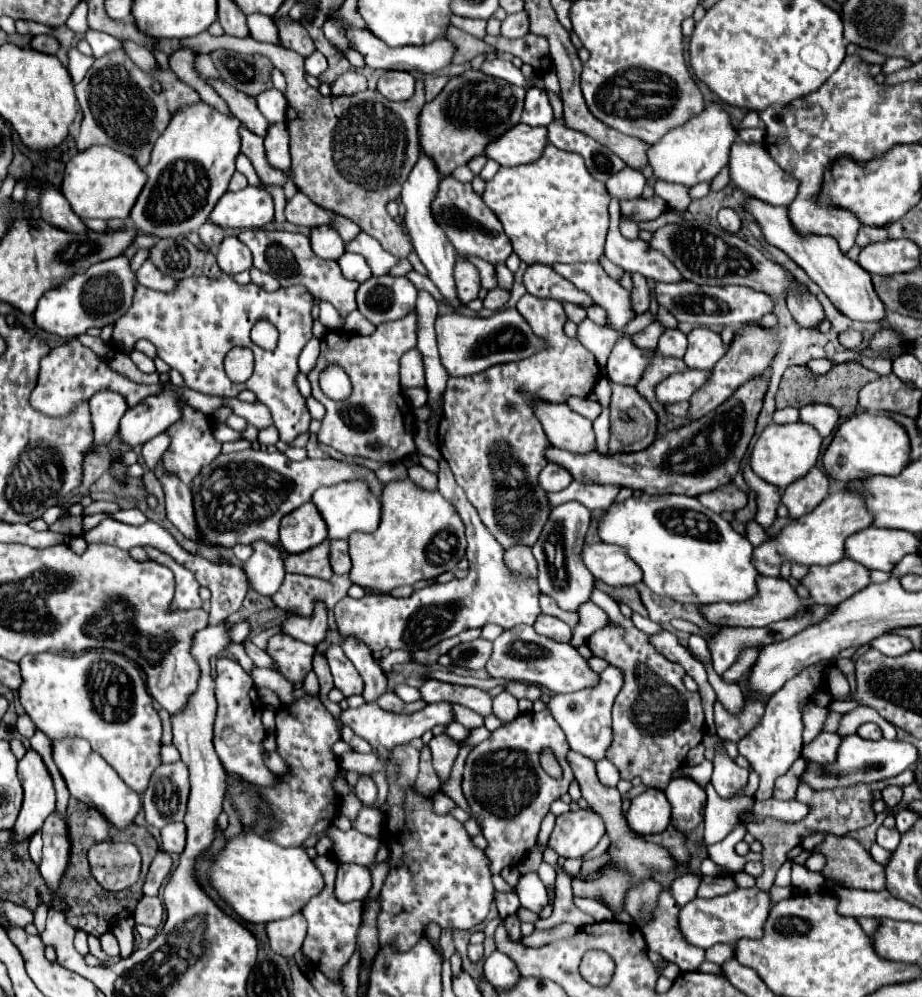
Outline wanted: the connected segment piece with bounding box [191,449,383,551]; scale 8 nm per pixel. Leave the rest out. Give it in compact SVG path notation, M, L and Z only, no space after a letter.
M247 449L241 453L229 453L229 455L215 457L215 461L211 461L211 465L207 465L207 469L203 469L203 473L199 473L199 477L195 479L195 489L191 489L191 493L193 493L193 501L195 501L195 517L199 517L199 529L203 529L203 533L207 533L207 537L211 537L211 545L233 547L235 543L249 545L255 539L265 539L269 543L279 545L279 549L283 551L283 547L279 543L281 517L295 511L303 503L307 503L311 499L311 493L315 493L315 489L327 487L327 485L339 485L343 481L363 481L363 483L367 483L367 487L371 489L373 495L381 495L381 491L383 491L381 481L377 479L375 471L371 471L363 465L357 465L357 463L337 461L331 457L305 459L305 461L295 463L295 461L289 461L279 451L267 453L263 449L259 449L259 451Z

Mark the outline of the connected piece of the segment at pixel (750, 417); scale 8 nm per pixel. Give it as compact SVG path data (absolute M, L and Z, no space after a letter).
M767 371L765 375L741 385L731 399L719 405L719 409L707 413L707 417L701 417L699 421L691 421L673 431L667 431L643 451L615 455L603 455L599 451L571 453L549 445L545 449L545 459L549 463L563 465L573 475L573 479L581 483L629 487L633 491L643 491L649 495L683 493L689 497L697 497L701 493L715 491L717 487L731 483L731 479L739 471L741 459L755 431L755 421L761 411L769 375L771 373Z

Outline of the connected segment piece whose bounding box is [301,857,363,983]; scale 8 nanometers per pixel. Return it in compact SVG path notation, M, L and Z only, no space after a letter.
M315 857L313 859L315 865L321 869L323 879L325 879L325 889L313 897L305 907L303 907L303 917L307 919L307 937L303 941L301 951L307 955L307 959L331 981L339 981L341 979L341 971L343 967L349 963L351 955L355 953L355 929L359 927L359 917L361 917L361 909L363 903L361 901L349 901L349 903L341 903L335 897L335 873L337 873L337 865L331 857Z

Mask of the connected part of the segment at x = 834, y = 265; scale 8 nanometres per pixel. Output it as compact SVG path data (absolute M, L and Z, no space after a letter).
M747 197L743 203L743 209L755 219L755 223L761 227L763 237L767 243L775 245L777 249L785 251L799 267L805 269L805 273L823 289L823 293L843 311L849 319L855 321L879 321L885 315L885 305L879 301L871 275L853 259L849 259L841 249L839 243L829 235L819 233L799 233L795 225L789 219L787 207L775 207L761 199Z

